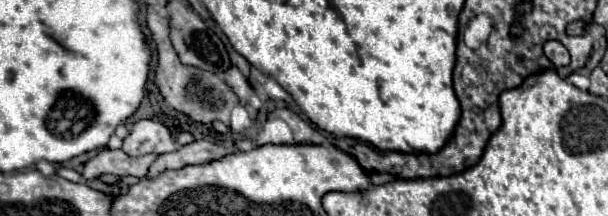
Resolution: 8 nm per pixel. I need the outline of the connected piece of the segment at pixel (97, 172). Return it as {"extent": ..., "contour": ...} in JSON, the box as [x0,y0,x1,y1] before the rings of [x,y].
{"extent":[82,150,152,180],"contour":[[[102,150],[98,156],[86,162],[82,176],[86,180],[100,180],[102,174],[118,174],[118,176],[136,176],[144,178],[152,164],[152,154],[132,158],[124,150]]]}

